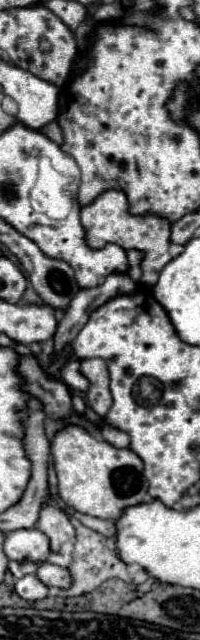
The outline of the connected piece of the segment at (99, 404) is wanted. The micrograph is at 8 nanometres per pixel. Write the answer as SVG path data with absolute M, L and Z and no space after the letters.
M81 359L79 363L79 373L89 379L89 391L87 391L87 401L91 409L105 417L113 399L109 391L109 371L107 363L103 359Z

